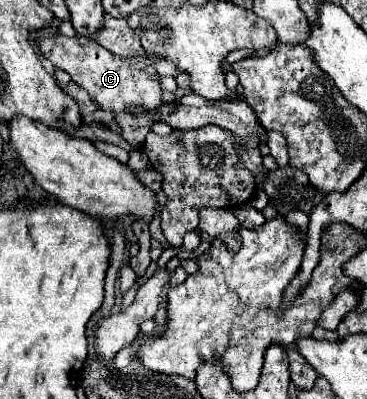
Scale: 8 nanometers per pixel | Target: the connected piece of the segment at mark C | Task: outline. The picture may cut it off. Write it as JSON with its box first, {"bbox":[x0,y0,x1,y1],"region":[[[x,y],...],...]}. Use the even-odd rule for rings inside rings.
{"bbox":[39,33,161,113],"region":[[[61,33],[49,37],[49,47],[39,47],[41,53],[57,67],[71,75],[71,79],[83,87],[91,99],[95,99],[105,111],[119,113],[127,105],[137,105],[143,109],[153,109],[161,105],[159,73],[153,65],[137,69],[127,59],[111,55],[105,47],[95,43],[93,37],[65,37]]]}

